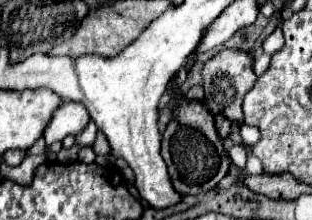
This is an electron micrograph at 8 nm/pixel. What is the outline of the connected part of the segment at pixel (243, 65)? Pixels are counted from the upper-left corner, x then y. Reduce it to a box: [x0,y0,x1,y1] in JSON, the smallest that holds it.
[201,49,255,123]

